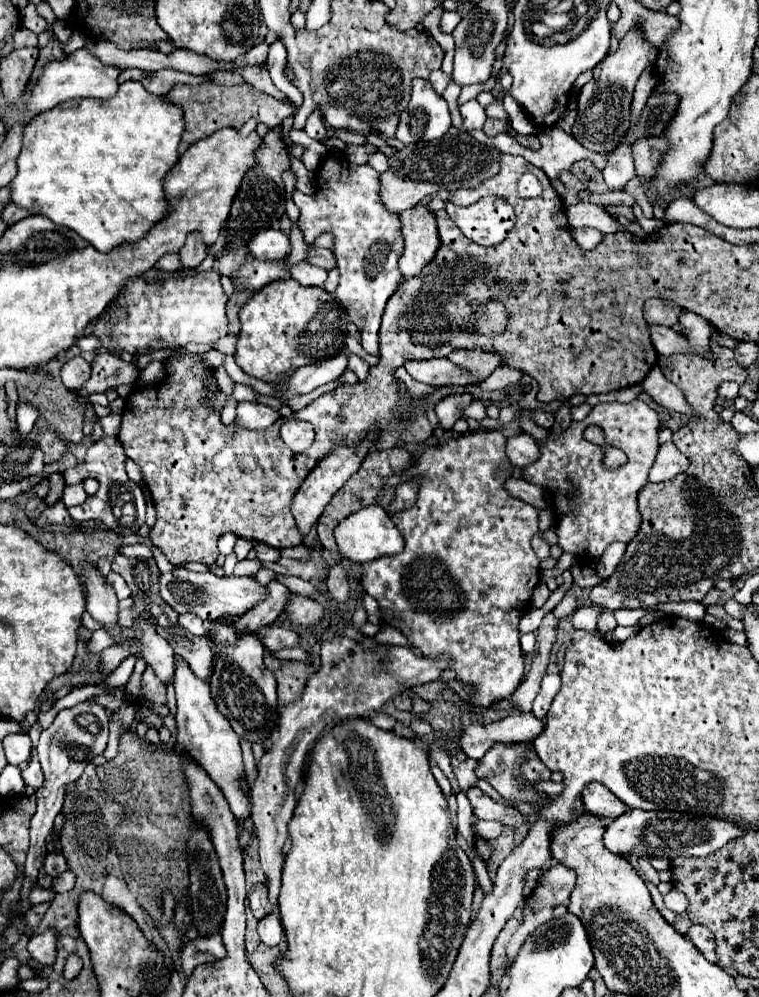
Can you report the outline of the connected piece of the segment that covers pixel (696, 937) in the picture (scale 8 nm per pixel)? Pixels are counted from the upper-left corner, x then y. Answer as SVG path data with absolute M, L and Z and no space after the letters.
M692 925L690 931L686 933L686 937L694 943L694 947L704 953L710 961L714 961L714 935L708 927L704 925Z

